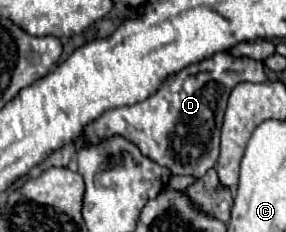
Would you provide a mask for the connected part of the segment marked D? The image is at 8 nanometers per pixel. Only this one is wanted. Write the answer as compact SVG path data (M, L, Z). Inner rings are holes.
M225 51L215 53L213 57L193 63L167 77L157 93L145 101L135 103L133 107L117 107L103 113L83 129L83 141L85 145L95 145L95 141L103 141L103 137L121 135L135 143L145 157L167 167L173 175L191 175L199 179L217 163L219 133L231 89L243 81L265 83L267 75L263 67L263 61L247 57L237 59Z

